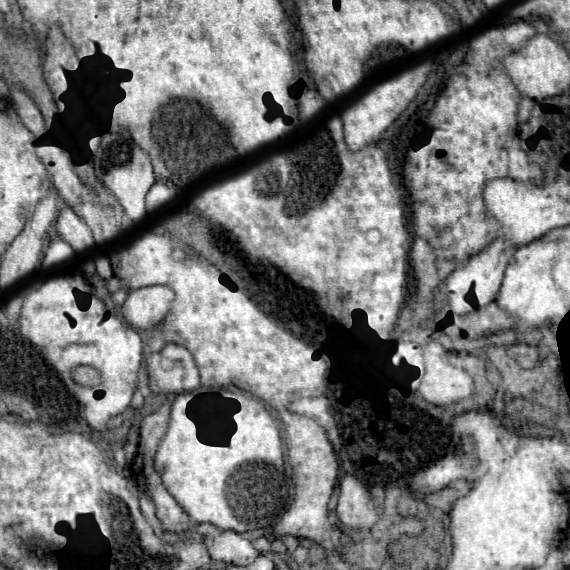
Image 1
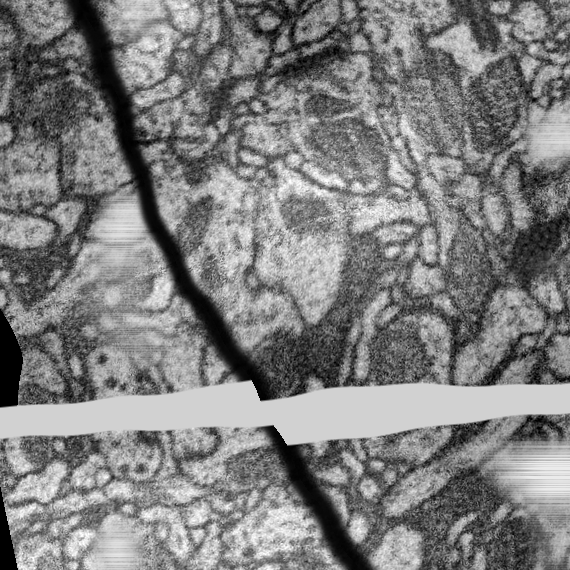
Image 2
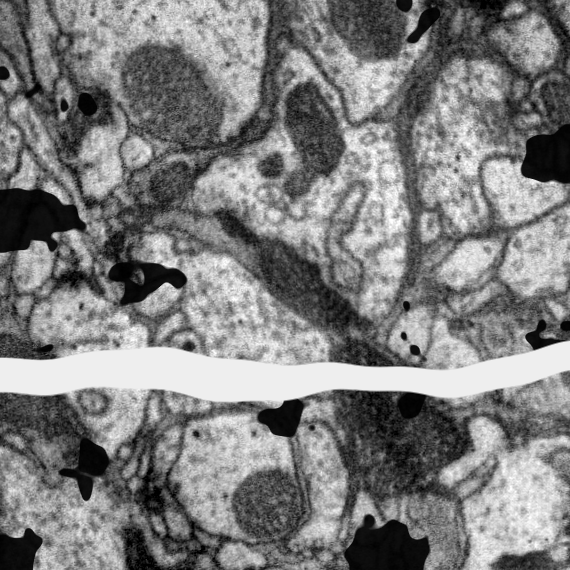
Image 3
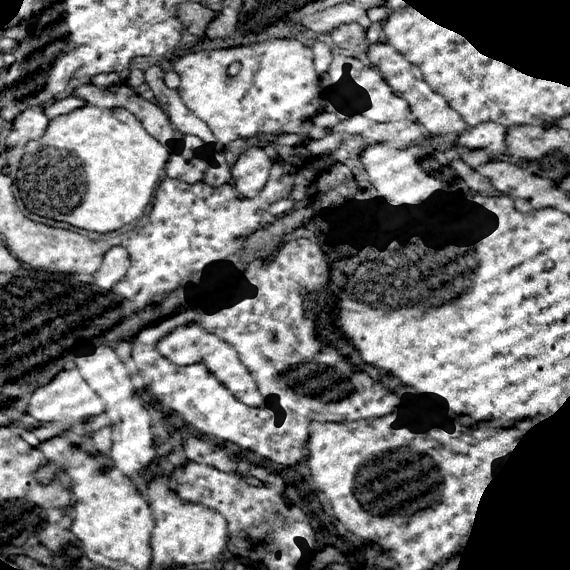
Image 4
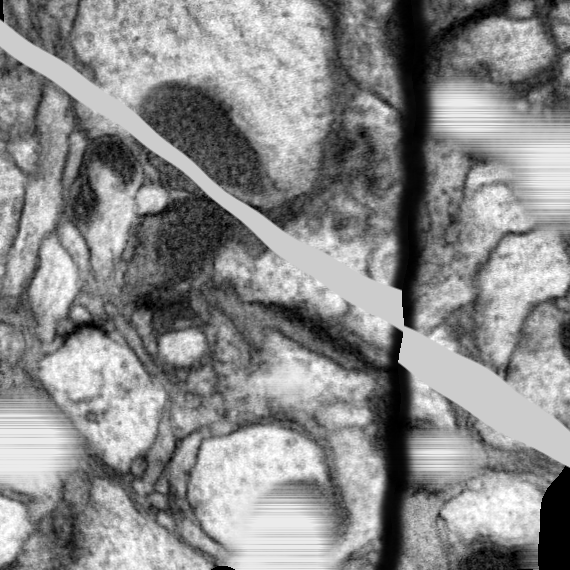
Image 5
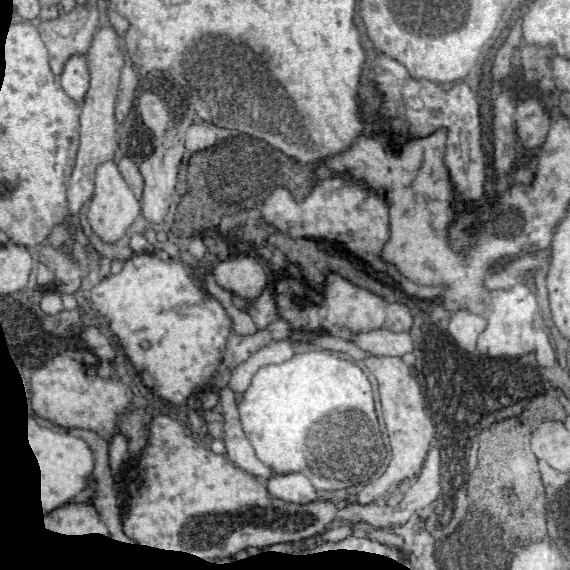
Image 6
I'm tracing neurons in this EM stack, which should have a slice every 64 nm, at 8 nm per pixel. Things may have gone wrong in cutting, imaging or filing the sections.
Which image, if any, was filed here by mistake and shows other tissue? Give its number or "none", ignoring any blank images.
2

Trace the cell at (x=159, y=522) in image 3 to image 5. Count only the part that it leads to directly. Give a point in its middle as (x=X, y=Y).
(x=167, y=520)

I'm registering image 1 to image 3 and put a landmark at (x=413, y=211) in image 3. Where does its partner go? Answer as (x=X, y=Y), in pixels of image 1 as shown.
(x=411, y=234)

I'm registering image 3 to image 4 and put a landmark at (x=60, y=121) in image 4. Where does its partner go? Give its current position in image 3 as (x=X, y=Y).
(x=212, y=528)

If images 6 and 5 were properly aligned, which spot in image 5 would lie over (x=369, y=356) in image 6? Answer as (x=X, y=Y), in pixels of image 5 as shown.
(x=323, y=424)

